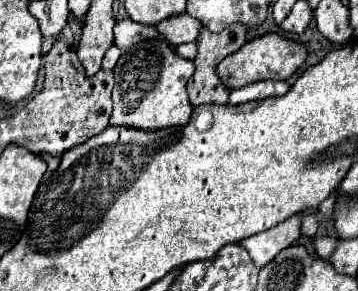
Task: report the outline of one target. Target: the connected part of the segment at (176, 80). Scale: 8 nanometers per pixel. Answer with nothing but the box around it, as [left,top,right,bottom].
[112,41,194,131]

